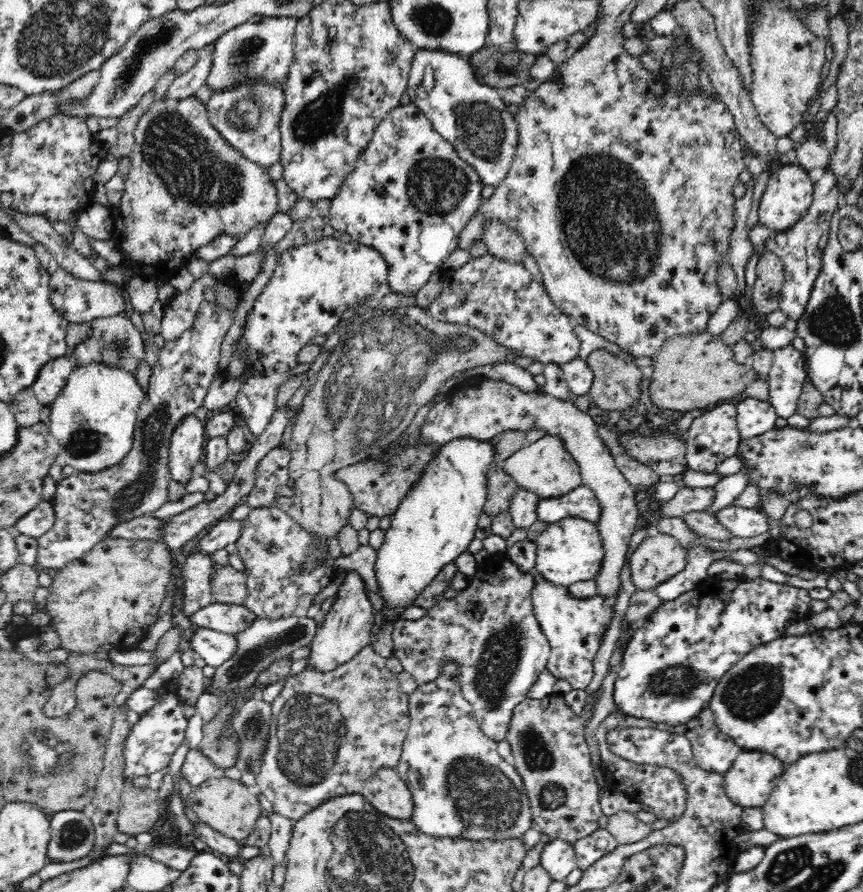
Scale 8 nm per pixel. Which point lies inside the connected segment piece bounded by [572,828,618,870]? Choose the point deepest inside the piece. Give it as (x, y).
(588, 849)

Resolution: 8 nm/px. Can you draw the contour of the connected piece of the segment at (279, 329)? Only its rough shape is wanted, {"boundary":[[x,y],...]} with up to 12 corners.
{"boundary":[[324,237],[282,252],[231,346],[257,437],[298,353],[387,282]]}

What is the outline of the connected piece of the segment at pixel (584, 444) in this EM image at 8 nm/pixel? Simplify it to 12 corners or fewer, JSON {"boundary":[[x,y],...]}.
{"boundary":[[486,379],[426,414],[411,446],[544,429],[601,506],[607,599],[638,507],[599,425],[572,401]]}

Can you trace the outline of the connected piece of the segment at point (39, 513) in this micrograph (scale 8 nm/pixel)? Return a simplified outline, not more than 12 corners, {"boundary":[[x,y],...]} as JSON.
{"boundary":[[42,501],[16,521],[14,532],[38,539],[56,524],[53,503]]}

